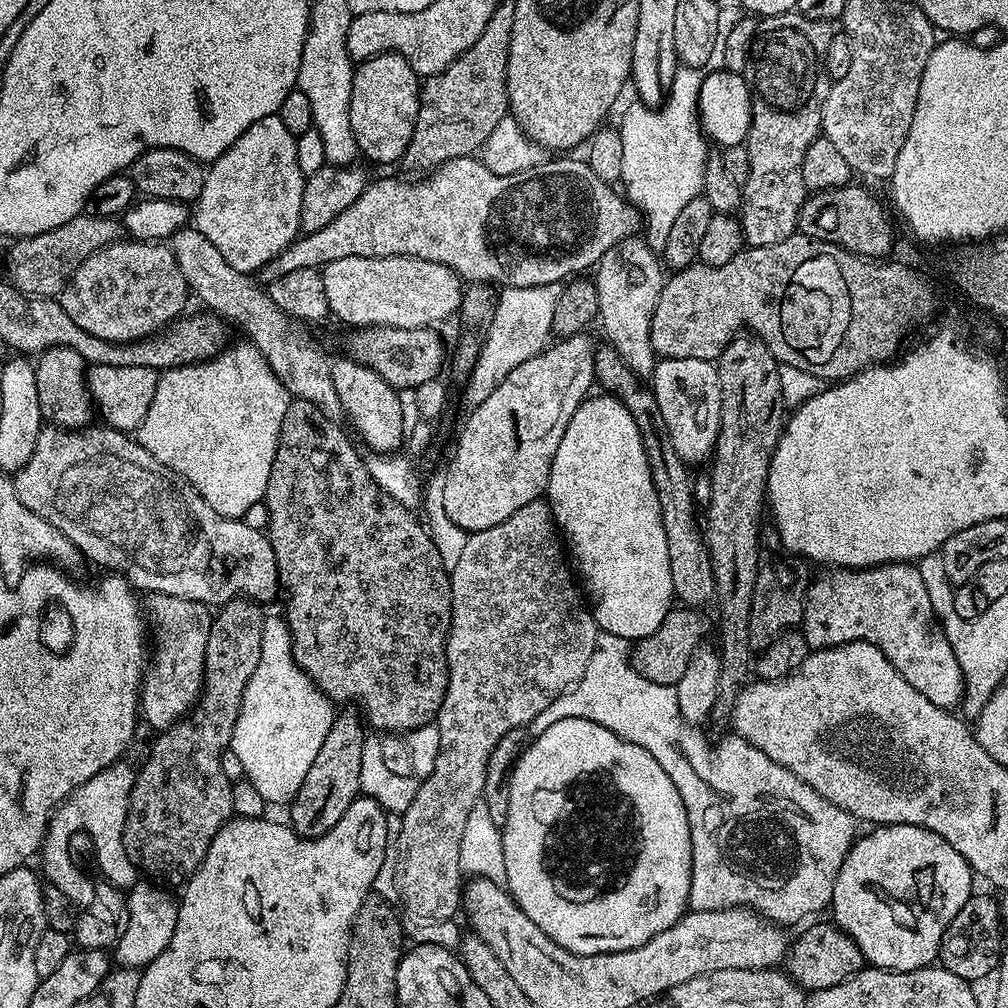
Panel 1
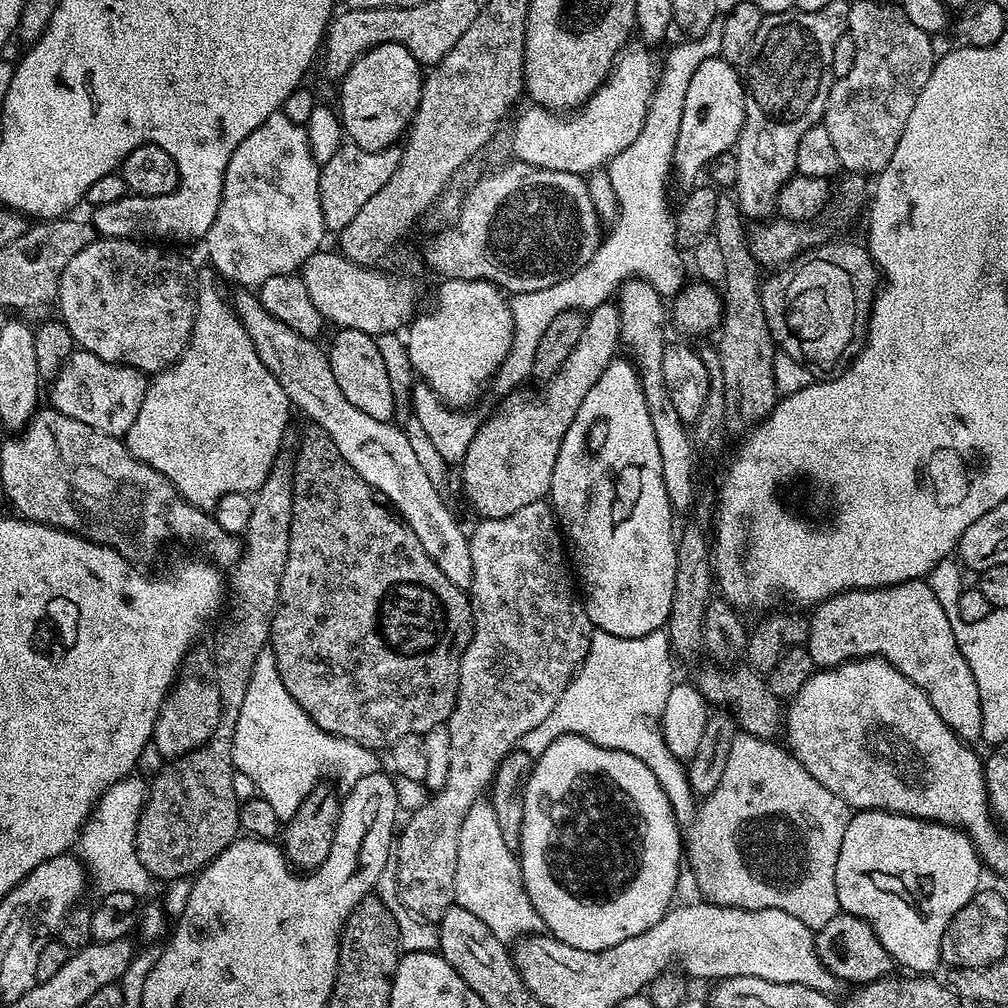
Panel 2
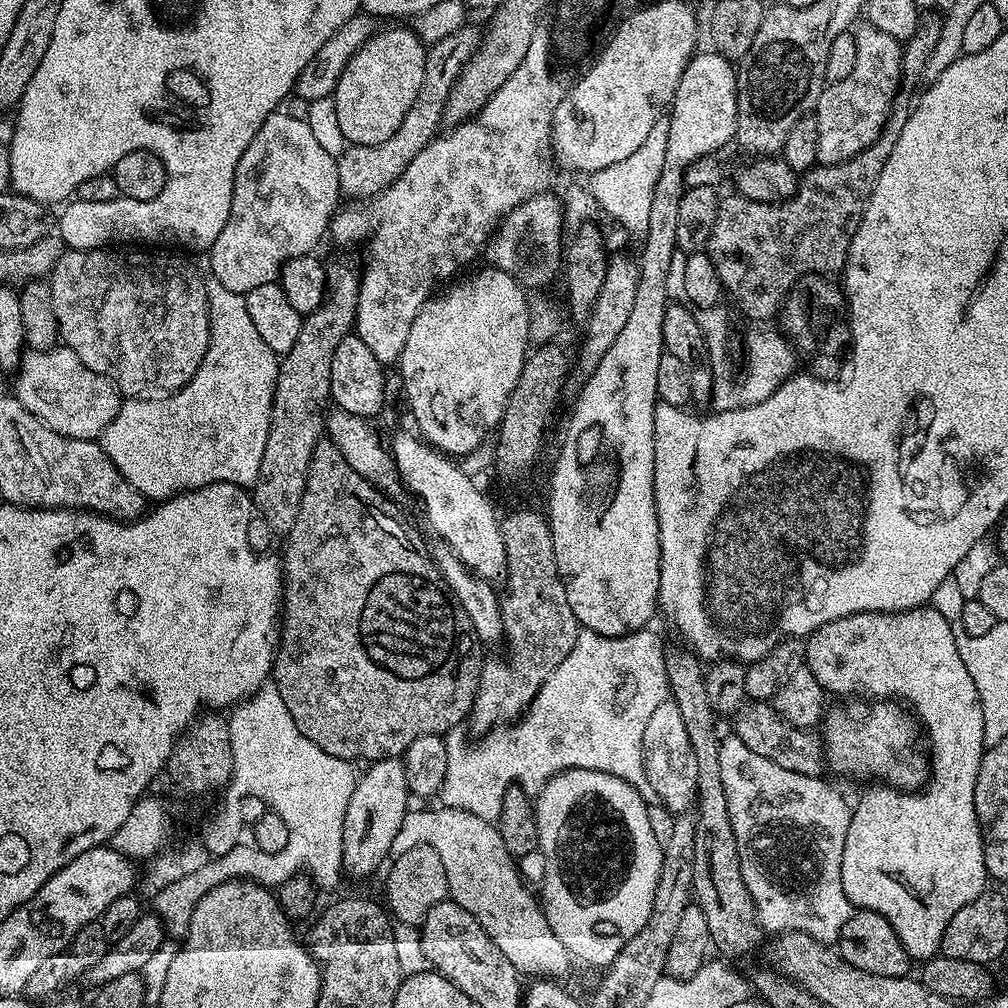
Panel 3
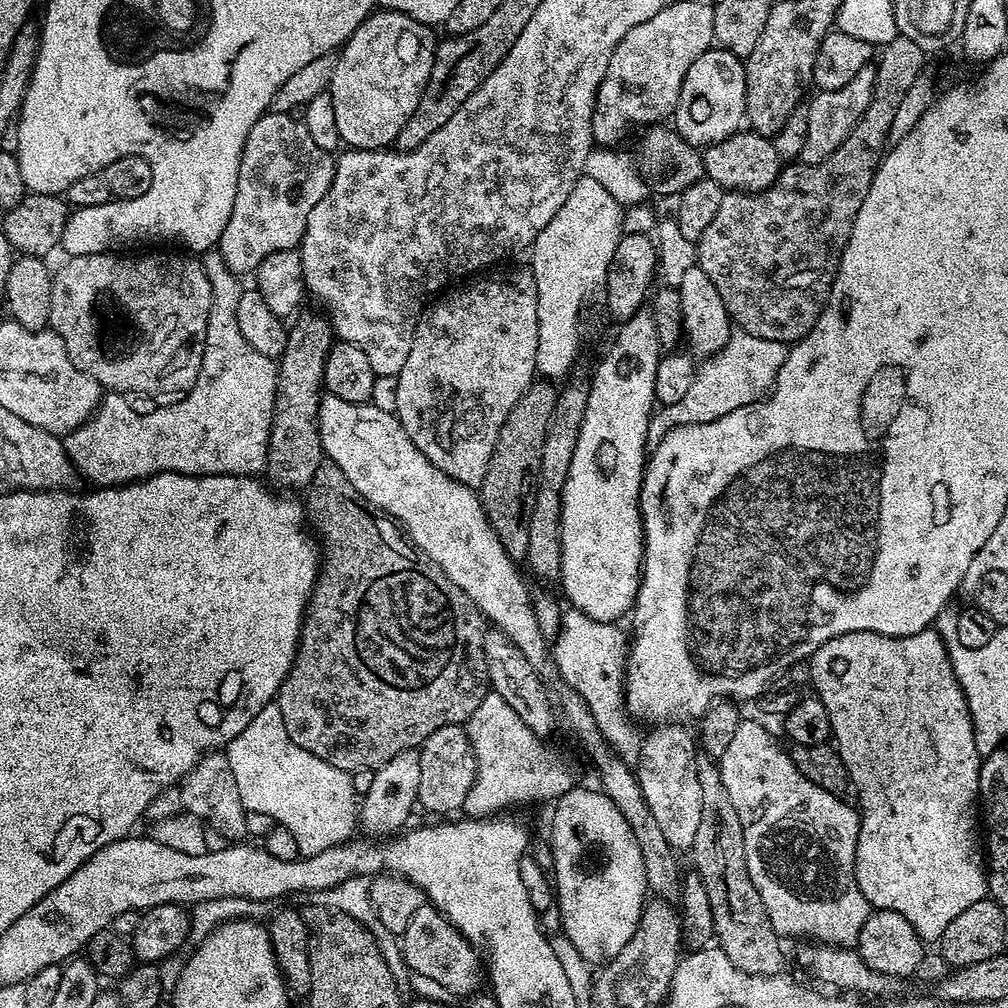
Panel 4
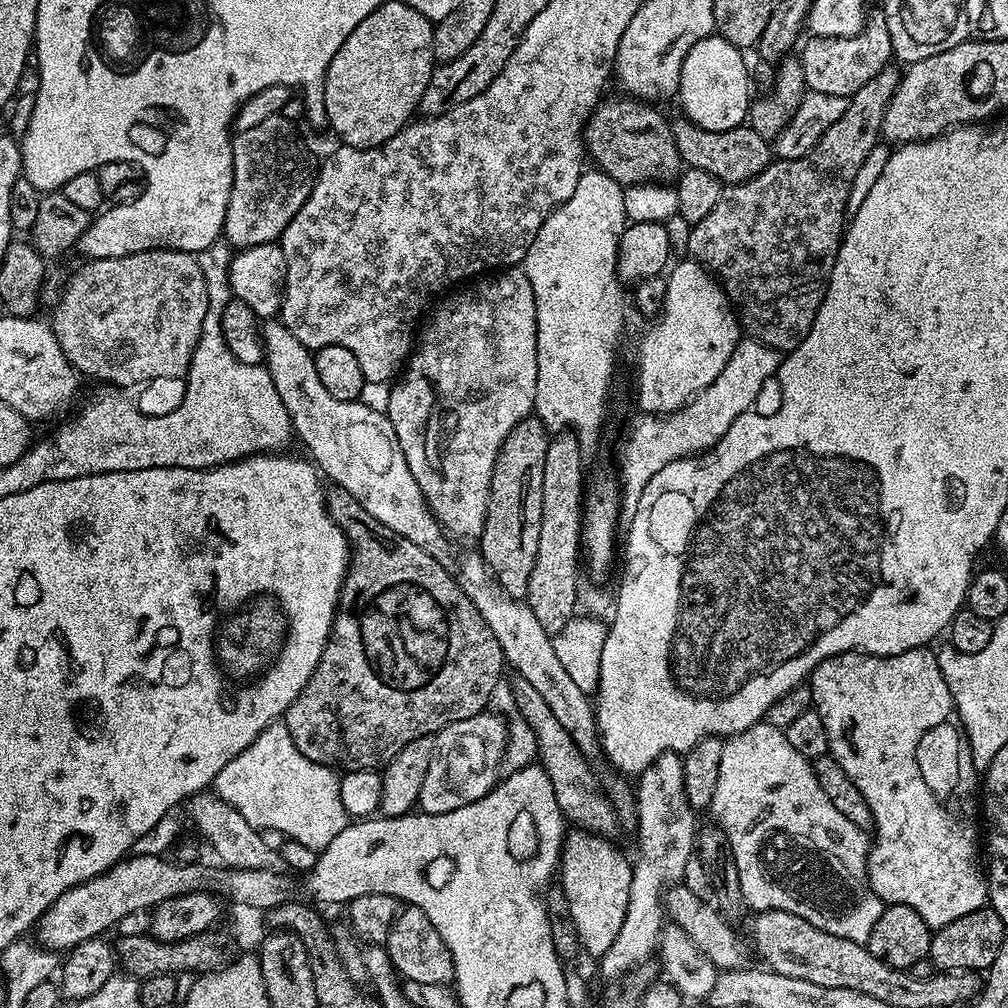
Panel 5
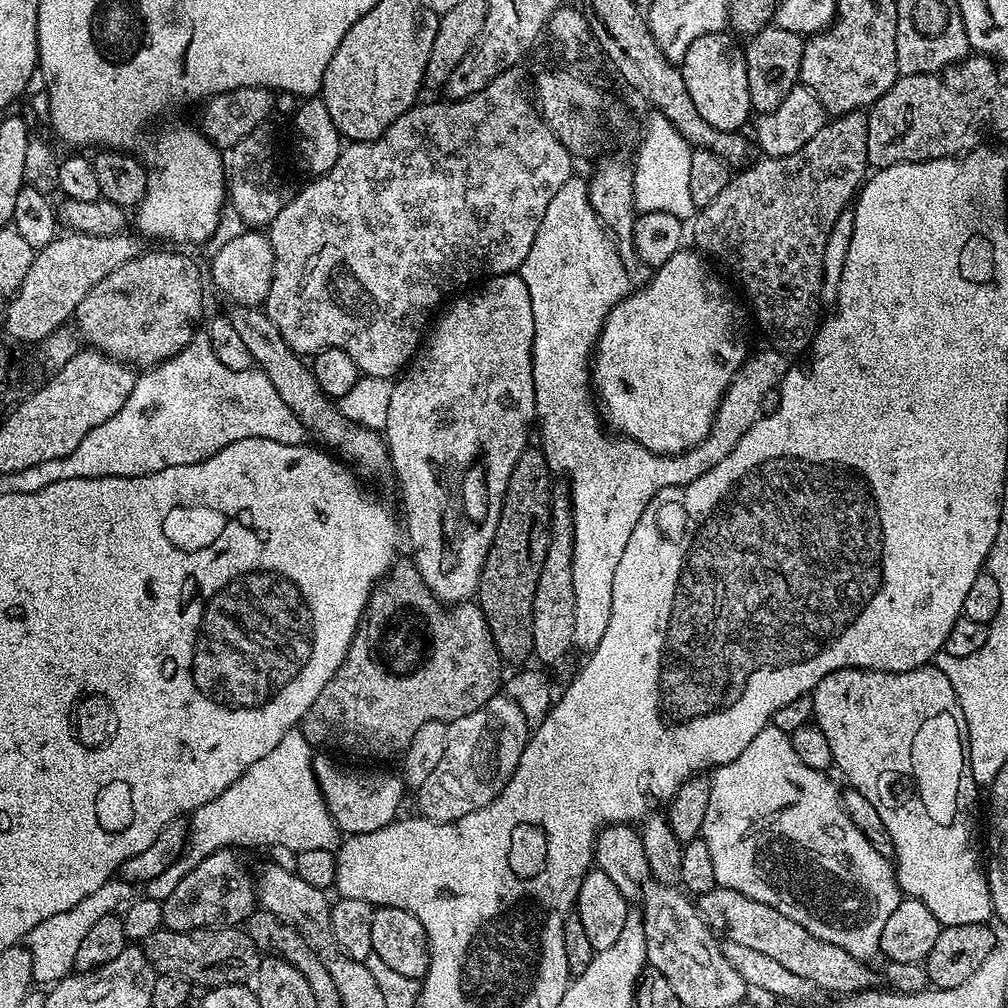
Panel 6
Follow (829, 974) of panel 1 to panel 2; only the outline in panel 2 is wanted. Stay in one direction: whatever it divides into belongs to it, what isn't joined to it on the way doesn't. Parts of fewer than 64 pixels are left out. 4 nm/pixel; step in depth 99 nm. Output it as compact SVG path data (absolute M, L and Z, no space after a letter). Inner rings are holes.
M837 912L830 922L826 922L826 926L818 929L815 937L818 958L822 966L836 976L837 981L846 980L851 986L863 986L893 975L894 961L886 946L878 942L878 934L874 934L868 922L854 914Z

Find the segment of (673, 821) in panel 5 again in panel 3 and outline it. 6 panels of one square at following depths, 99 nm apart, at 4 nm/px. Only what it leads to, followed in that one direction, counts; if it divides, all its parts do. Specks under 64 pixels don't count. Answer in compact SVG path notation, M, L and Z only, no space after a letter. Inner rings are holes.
M669 698L662 702L662 706L654 706L654 714L650 714L650 722L646 722L644 731L644 763L643 771L648 771L648 780L654 791L660 795L660 800L672 811L672 814L684 814L696 803L696 787L698 786L698 758L694 758L694 750L690 742L690 734L686 732L686 725L682 720L682 713L678 710L676 701Z

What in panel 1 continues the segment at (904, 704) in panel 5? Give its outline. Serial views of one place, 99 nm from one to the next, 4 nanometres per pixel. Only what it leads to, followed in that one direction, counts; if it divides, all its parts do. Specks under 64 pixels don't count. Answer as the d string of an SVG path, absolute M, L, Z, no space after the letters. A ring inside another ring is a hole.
M905 562L902 564L879 564L876 568L838 568L833 567L831 570L824 570L820 577L814 579L808 585L808 597L804 603L804 623L802 631L809 649L833 648L839 644L849 644L855 640L865 640L874 646L878 646L878 650L882 650L882 654L886 654L886 658L890 658L890 662L898 670L898 674L902 674L902 678L906 678L906 682L910 682L910 686L914 686L914 690L918 690L922 694L926 694L926 698L930 698L930 702L934 702L934 706L939 708L955 709L957 705L964 699L964 675L958 666L958 658L954 658L954 650L950 646L950 642L946 638L944 628L940 625L936 611L932 609L930 602L930 594L926 594L926 582L922 582L922 574L919 567L915 563ZM885 824L873 827L871 831L869 836L861 835L853 843L851 850L848 851L842 862L842 870L838 870L838 878L834 882L834 894L830 905L830 913L832 912L833 916L831 919L837 928L841 928L850 938L854 938L858 950L862 950L865 961L873 968L886 968L889 972L909 972L929 967L940 955L940 943L942 934L946 934L946 926L950 926L954 914L958 914L958 910L962 910L962 906L967 902L969 896L973 895L974 873L972 867L966 862L966 858L962 858L962 854L958 854L958 850L954 850L954 846L950 846L950 842L946 842L946 838L938 838L938 834L925 828L911 828L908 824Z

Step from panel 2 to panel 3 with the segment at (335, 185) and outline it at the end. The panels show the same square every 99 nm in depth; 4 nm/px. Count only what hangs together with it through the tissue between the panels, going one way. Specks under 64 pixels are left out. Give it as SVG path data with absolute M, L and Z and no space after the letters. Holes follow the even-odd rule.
M465 26L454 30L454 34L442 38L428 48L426 74L422 78L421 88L418 89L418 98L414 98L414 106L410 106L406 118L402 118L402 126L398 126L398 130L390 134L386 142L374 146L353 144L345 147L338 156L336 165L341 197L352 202L364 202L385 192L404 173L406 166L410 166L410 162L414 162L414 158L422 154L424 147L436 139L444 124L444 107L450 98L450 90L454 90L454 82L462 74L466 62L480 47L481 35L479 27L476 29Z

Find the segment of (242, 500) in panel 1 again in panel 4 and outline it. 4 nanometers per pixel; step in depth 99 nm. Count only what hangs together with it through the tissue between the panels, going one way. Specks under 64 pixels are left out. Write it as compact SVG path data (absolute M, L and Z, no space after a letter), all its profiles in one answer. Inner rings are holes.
M209 250L203 253L202 263L206 270L206 278L210 278L212 287L212 301L210 302L210 318L206 322L206 342L204 343L204 353L202 354L202 366L198 378L187 392L179 397L177 404L168 404L165 408L156 408L153 412L135 412L128 405L129 397L124 394L108 394L101 399L100 407L92 413L91 418L85 422L81 428L76 428L73 432L63 437L64 448L68 451L68 456L75 464L77 473L81 477L86 476L93 480L91 483L96 486L119 486L130 484L133 480L145 480L147 476L157 476L160 472L180 472L184 476L256 476L265 471L268 462L268 443L270 442L270 426L272 425L272 415L276 405L276 374L278 364L273 357L266 354L258 354L246 338L242 338L242 330L238 330L238 298L242 291L240 285L241 277L232 272L226 266L222 254L218 250Z

